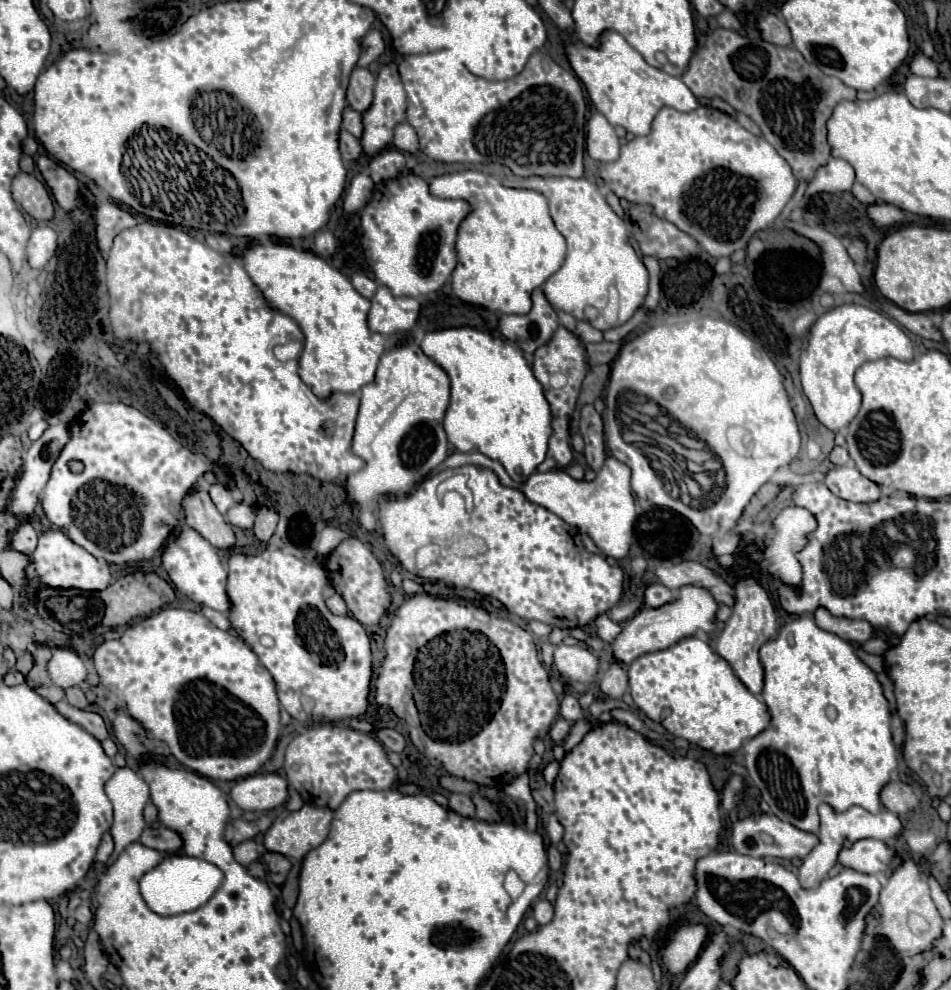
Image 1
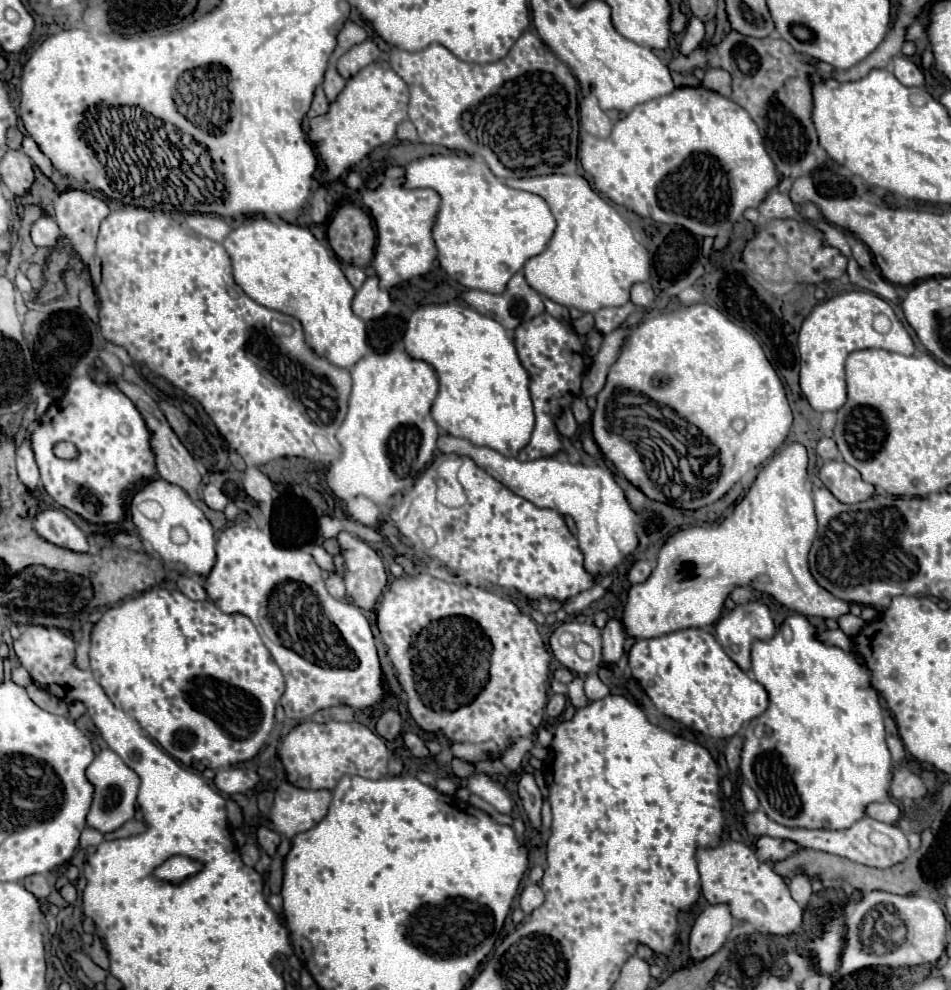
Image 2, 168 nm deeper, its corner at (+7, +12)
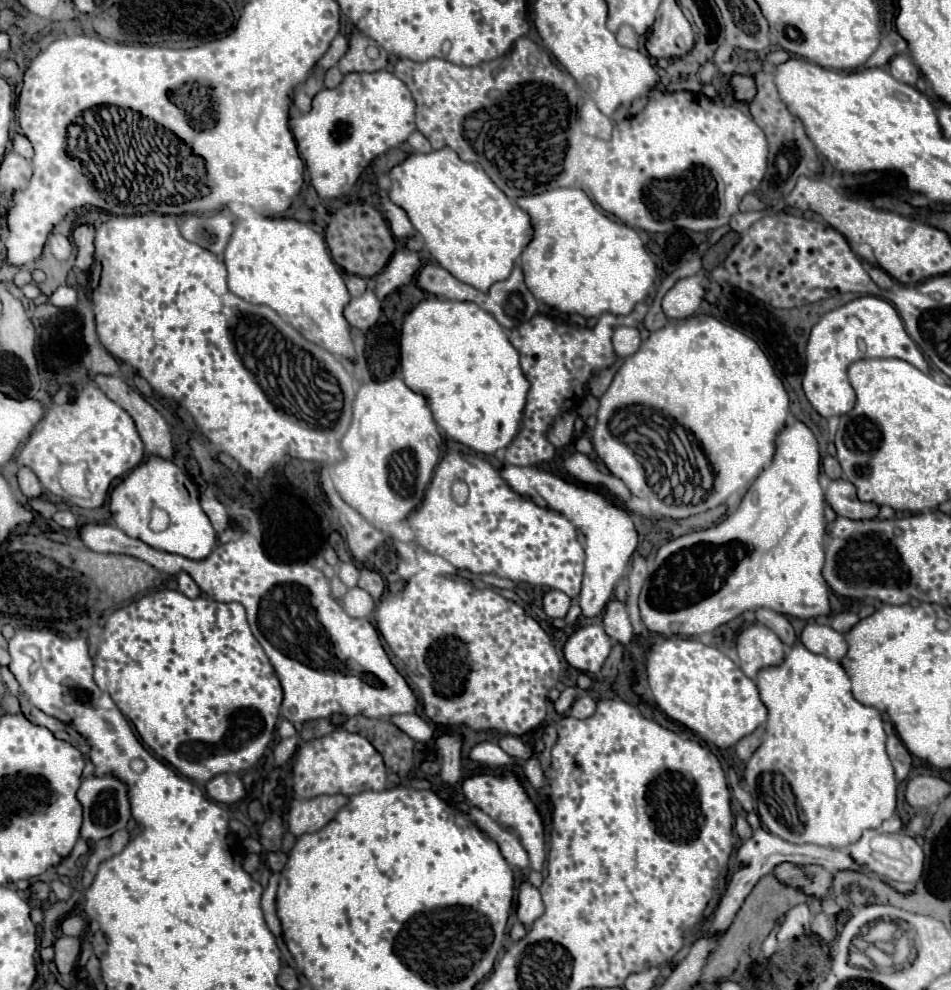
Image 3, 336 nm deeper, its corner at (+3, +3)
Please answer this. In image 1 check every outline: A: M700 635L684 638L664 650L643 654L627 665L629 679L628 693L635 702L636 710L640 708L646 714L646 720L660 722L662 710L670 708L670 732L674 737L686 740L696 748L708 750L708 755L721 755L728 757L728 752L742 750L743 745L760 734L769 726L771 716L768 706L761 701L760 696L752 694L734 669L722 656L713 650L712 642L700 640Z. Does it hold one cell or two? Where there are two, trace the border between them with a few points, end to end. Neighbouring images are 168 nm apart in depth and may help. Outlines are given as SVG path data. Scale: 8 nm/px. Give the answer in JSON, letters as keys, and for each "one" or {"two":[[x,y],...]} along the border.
{"A":"one"}

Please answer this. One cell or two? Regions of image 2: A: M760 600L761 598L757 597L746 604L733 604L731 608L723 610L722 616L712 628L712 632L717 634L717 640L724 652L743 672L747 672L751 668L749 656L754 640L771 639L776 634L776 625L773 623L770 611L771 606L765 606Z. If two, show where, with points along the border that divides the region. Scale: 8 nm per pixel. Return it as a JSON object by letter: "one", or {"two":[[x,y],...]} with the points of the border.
{"A":"one"}

